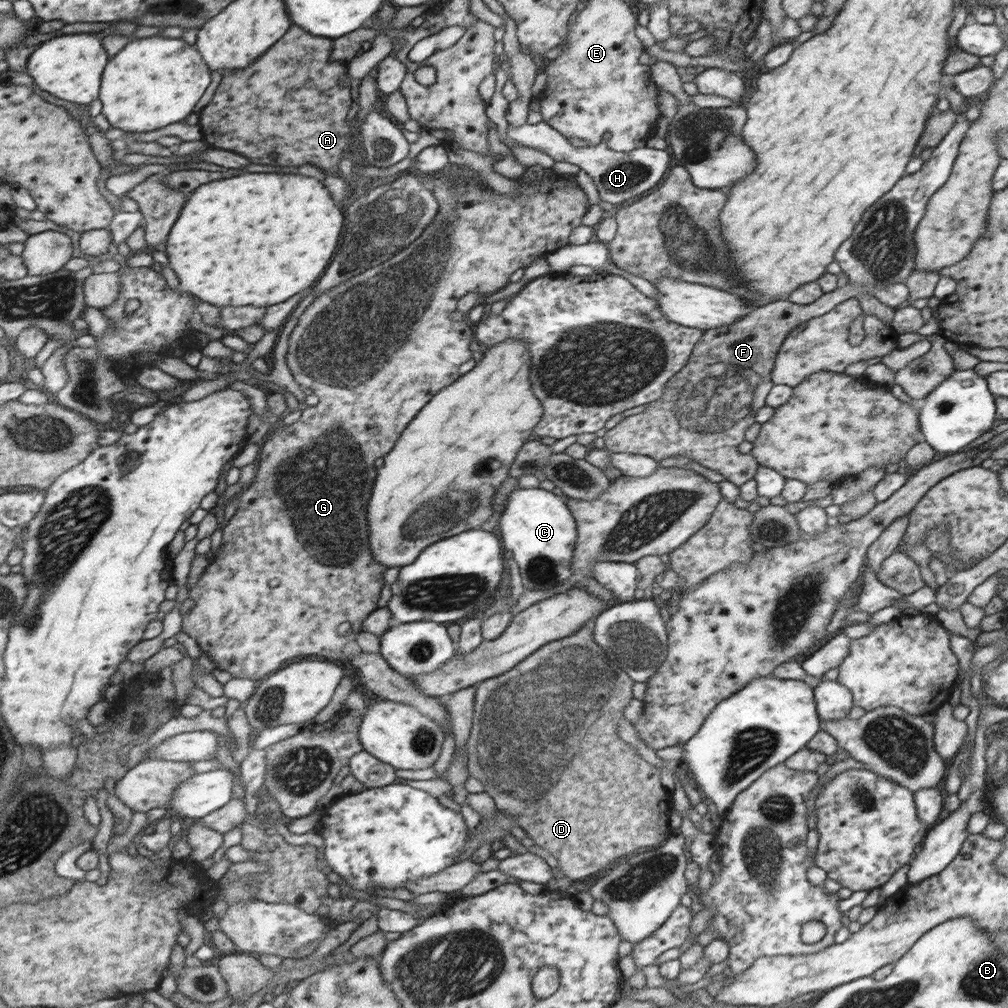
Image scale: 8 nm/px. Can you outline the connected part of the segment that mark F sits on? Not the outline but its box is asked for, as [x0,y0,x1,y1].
[603,282,865,486]

